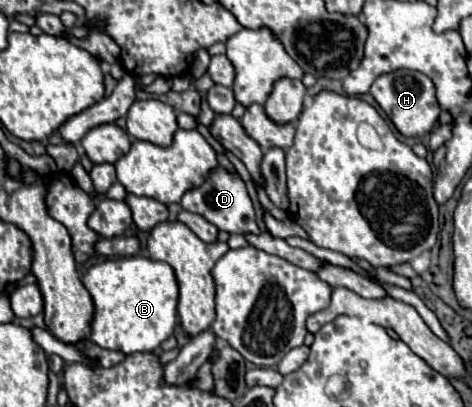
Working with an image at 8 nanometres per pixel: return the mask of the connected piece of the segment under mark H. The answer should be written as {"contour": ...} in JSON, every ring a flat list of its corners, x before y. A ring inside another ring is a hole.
{"contour":[[396,70,396,72,390,72,390,74,382,74,374,80,370,94,380,104,380,108,388,114,388,118,394,122,396,130,404,136,424,136,424,134,432,132,432,128,438,120,440,106,436,102,434,84,422,72]]}

